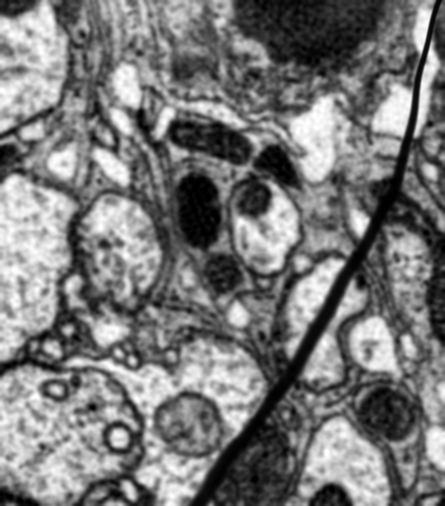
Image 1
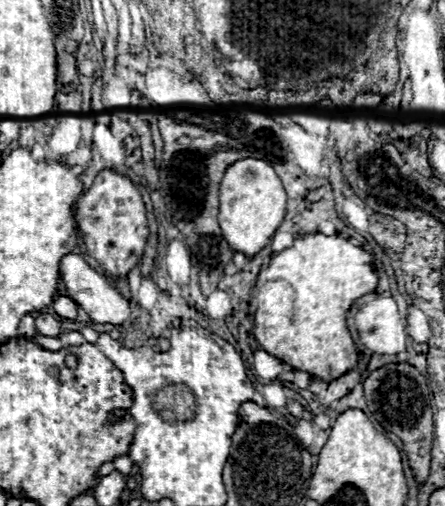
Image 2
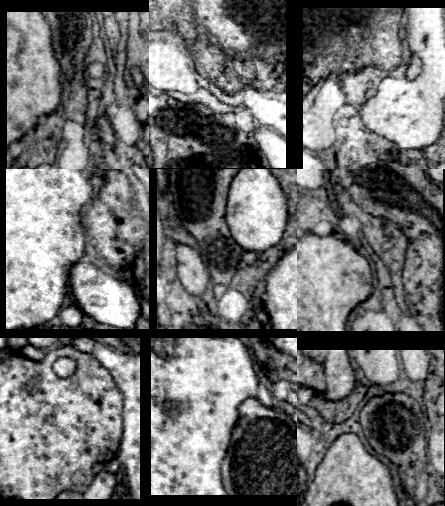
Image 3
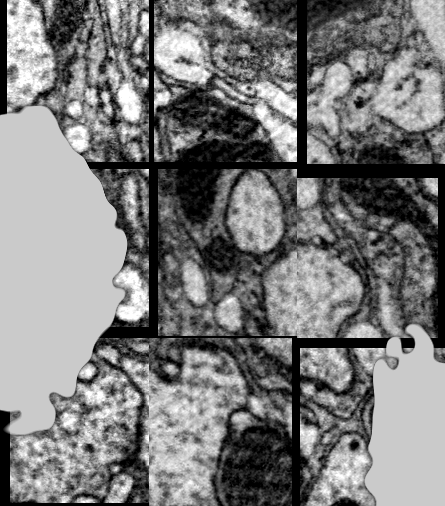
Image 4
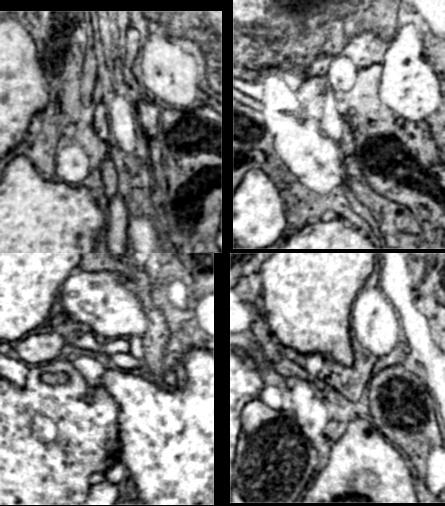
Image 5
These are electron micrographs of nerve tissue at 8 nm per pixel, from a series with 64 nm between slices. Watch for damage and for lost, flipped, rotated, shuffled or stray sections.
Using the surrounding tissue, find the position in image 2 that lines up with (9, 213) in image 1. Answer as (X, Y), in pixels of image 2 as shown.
(9, 197)

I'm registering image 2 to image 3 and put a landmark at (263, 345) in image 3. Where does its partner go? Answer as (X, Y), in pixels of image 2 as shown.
(252, 349)

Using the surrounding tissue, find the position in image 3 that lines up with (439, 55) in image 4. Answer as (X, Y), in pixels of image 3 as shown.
(435, 68)

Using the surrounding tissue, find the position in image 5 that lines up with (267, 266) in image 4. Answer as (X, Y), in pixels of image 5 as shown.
(268, 263)

